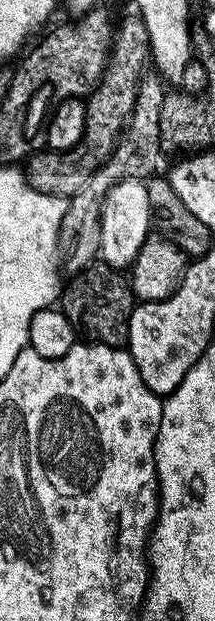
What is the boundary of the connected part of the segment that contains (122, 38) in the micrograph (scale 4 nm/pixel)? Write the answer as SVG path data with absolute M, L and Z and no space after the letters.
M140 16L120 19L113 36L113 46L109 50L109 64L101 81L93 93L88 95L85 111L85 131L79 144L70 150L60 152L48 148L34 153L28 159L27 177L29 186L44 194L60 194L71 196L87 184L87 180L111 156L117 147L117 139L125 128L129 115L133 113L133 105L137 99L137 83L146 73L147 63L150 61L151 51L147 28Z

